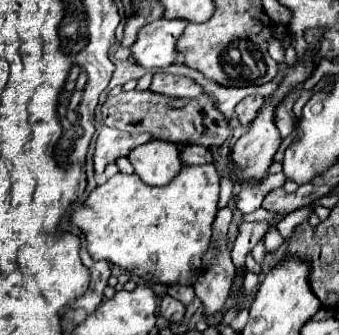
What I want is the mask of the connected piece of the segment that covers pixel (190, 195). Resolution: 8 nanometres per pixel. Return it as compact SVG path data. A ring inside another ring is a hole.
M213 164L183 166L181 176L165 188L149 188L137 174L119 172L71 212L69 224L85 234L93 260L107 260L153 284L193 284L211 242L217 200L219 174Z

